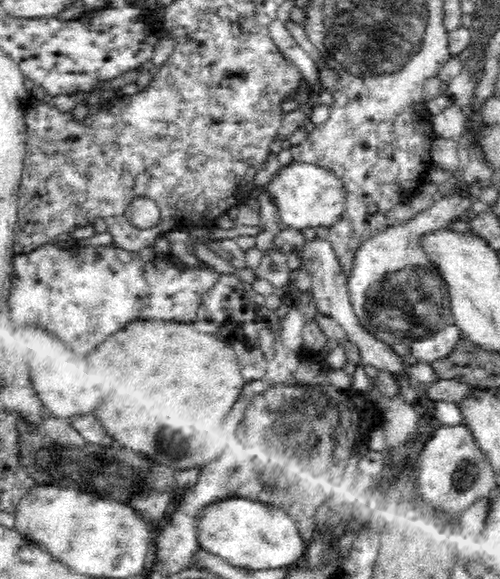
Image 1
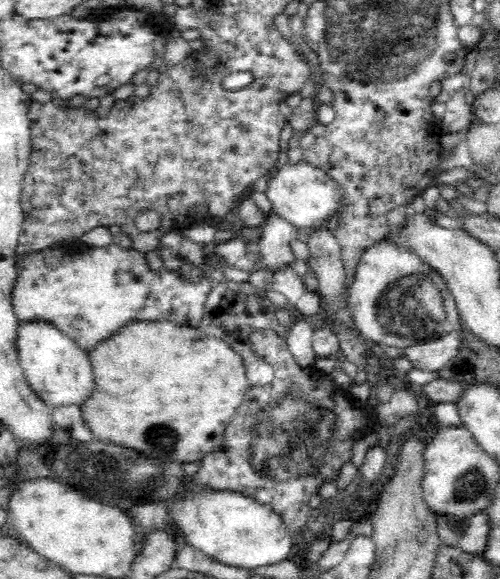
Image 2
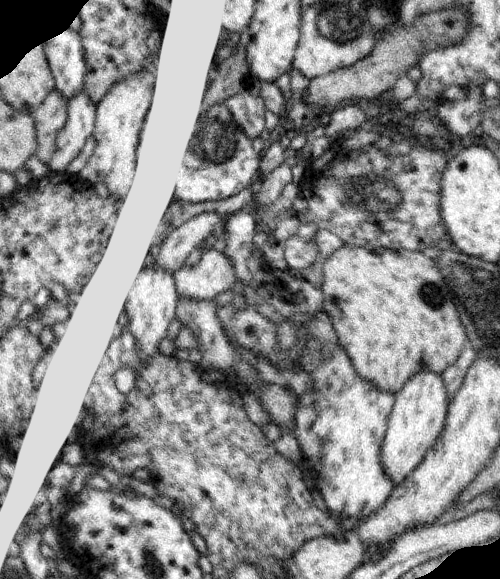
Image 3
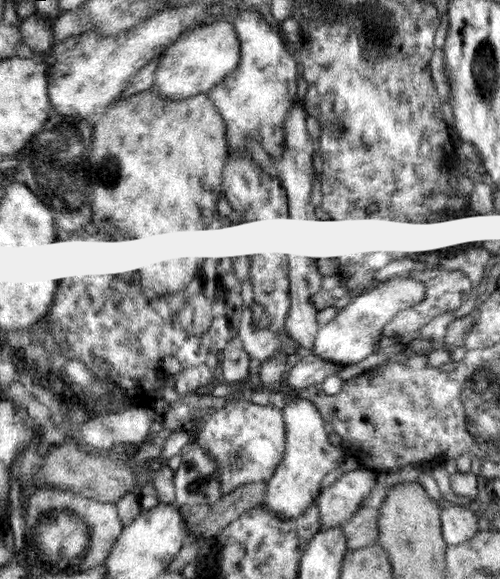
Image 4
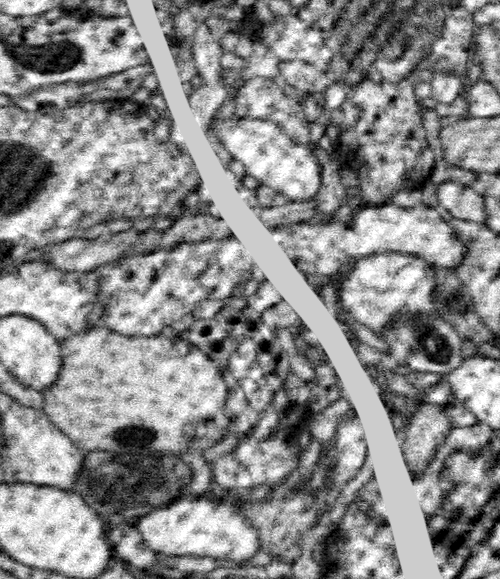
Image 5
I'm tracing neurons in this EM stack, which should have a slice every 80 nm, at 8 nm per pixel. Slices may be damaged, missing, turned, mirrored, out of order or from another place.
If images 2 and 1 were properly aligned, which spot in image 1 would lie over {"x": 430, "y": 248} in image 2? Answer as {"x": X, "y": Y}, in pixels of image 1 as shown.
{"x": 423, "y": 245}

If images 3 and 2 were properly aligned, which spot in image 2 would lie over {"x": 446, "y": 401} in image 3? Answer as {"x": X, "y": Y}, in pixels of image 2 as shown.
{"x": 46, "y": 392}

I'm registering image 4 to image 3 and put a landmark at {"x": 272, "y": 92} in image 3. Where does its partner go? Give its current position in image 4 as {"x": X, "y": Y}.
{"x": 162, "y": 500}

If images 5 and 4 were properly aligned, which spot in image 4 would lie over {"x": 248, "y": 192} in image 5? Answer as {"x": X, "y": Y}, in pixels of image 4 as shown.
{"x": 333, "y": 296}

